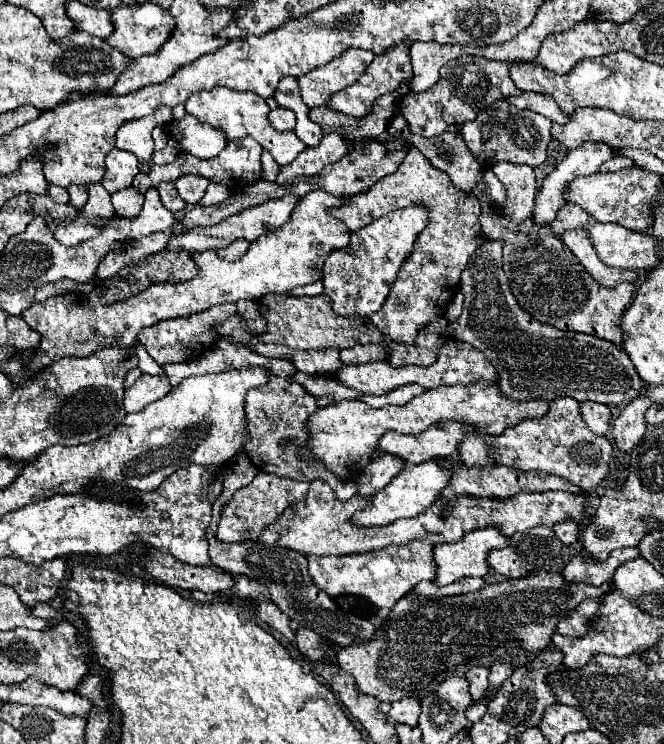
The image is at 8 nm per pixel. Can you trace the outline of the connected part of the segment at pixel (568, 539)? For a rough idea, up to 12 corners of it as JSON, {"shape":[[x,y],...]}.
{"shape":[[565,519],[553,527],[565,545],[573,545],[579,527],[573,519]]}

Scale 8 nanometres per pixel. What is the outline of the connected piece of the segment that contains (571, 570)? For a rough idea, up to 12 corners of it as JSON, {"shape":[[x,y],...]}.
{"shape":[[637,547],[615,549],[605,561],[577,553],[563,577],[589,585],[613,579],[621,563],[639,557]]}

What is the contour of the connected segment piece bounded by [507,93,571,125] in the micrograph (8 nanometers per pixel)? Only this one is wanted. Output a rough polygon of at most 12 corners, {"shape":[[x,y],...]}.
{"shape":[[521,93],[507,97],[519,109],[531,109],[553,123],[569,123],[551,95]]}

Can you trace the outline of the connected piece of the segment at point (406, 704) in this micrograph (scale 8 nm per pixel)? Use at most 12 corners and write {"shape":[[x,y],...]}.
{"shape":[[415,697],[395,701],[389,717],[415,726],[421,712]]}

